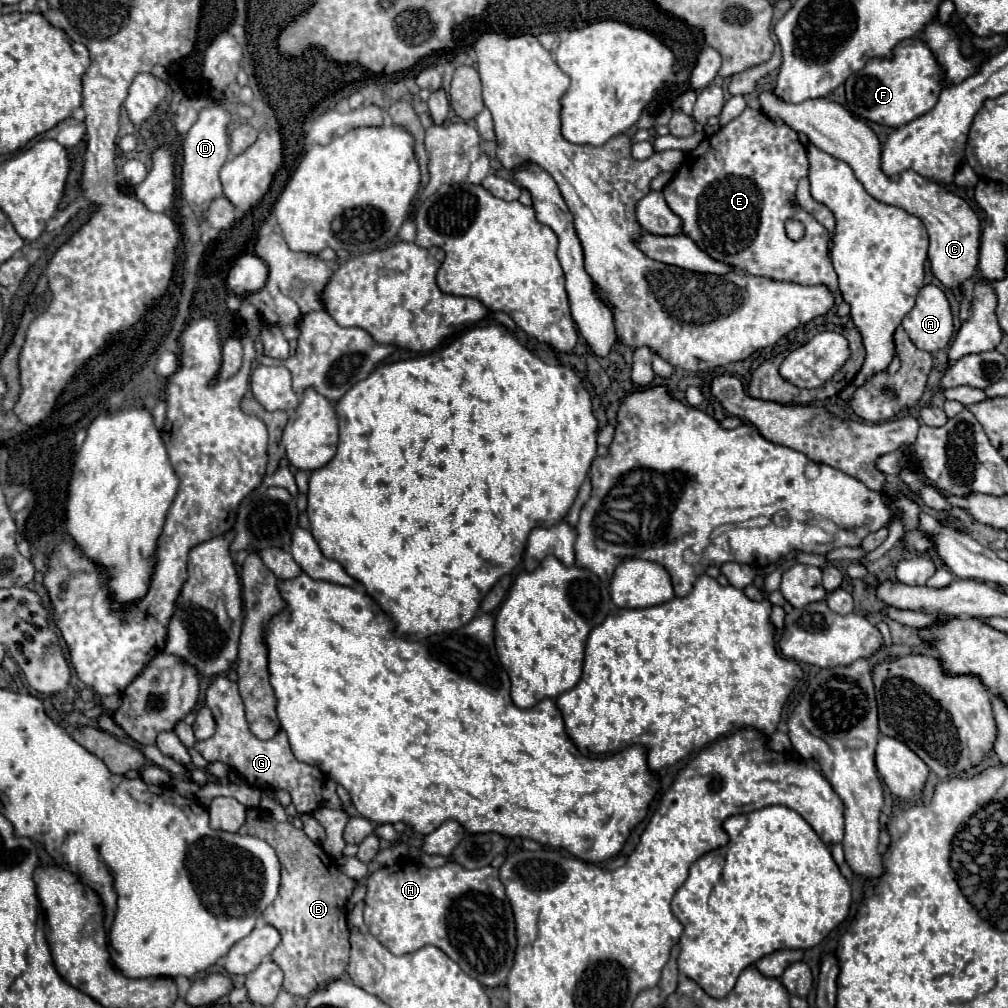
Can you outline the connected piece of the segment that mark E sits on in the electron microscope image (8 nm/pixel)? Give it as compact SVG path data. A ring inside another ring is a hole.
M746 108L738 118L722 126L716 134L704 138L696 150L688 152L686 162L676 170L674 178L666 184L664 198L670 210L682 220L682 232L700 246L710 258L742 270L750 276L764 276L772 280L796 282L802 286L826 284L832 292L838 292L836 272L828 254L828 232L826 228L802 208L784 208L794 200L794 192L800 178L808 176L806 148L798 134L788 126L774 126L760 110ZM800 220L804 224L804 236L790 240L786 234L786 222Z

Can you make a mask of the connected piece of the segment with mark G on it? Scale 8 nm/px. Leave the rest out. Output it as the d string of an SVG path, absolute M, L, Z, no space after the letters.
M218 676L210 684L210 688L206 690L206 704L216 718L216 734L208 740L196 742L196 750L208 762L220 760L220 762L228 764L232 770L236 770L254 788L264 788L264 784L266 784L274 790L286 790L292 798L292 804L302 814L316 812L322 806L320 786L324 782L324 774L316 766L304 764L304 762L294 758L284 730L280 730L274 738L270 738L266 742L258 740L250 732L246 716L244 716L244 704L242 704L236 682L230 682L228 678Z

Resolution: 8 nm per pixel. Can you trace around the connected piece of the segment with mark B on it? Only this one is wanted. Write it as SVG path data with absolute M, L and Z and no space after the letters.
M250 808L246 816L246 824L238 830L240 834L256 836L266 840L274 850L276 856L282 864L282 884L276 900L264 910L264 920L274 926L282 942L274 948L272 960L282 968L284 972L284 990L288 990L294 996L306 996L318 990L324 984L330 984L332 980L340 978L342 972L348 966L348 956L350 956L350 932L346 926L346 900L348 900L348 890L350 890L350 880L338 870L336 860L332 860L320 844L314 844L302 830L294 828L290 822L276 822L268 812Z

